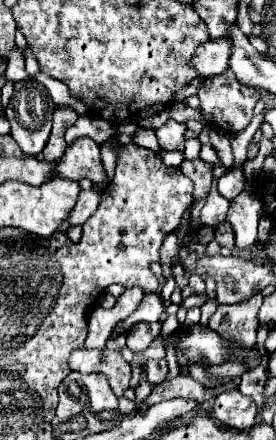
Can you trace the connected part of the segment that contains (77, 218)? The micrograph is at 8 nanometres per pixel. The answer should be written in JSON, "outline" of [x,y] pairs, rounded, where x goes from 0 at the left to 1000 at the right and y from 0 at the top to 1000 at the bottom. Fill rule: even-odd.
{"outline":[[[341,430],[297,434],[290,439],[290,457],[275,461],[275,475],[261,480],[261,493],[246,493],[246,511],[232,502],[232,511],[217,516],[217,525],[239,525],[254,511],[297,511],[297,507],[312,507],[326,498],[326,489],[348,480],[348,457],[362,457],[362,452],[370,452],[362,434],[341,434]]]}

